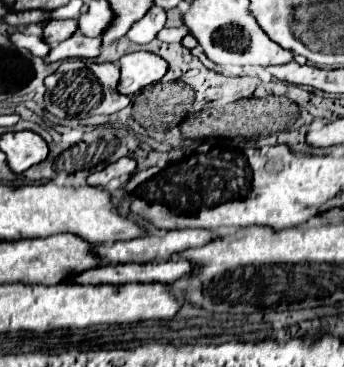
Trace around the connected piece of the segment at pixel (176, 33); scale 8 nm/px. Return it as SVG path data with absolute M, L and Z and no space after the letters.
M179 26L179 28L163 28L157 38L163 40L163 42L181 42L183 36L187 36L187 34L189 34L189 30L185 26Z

